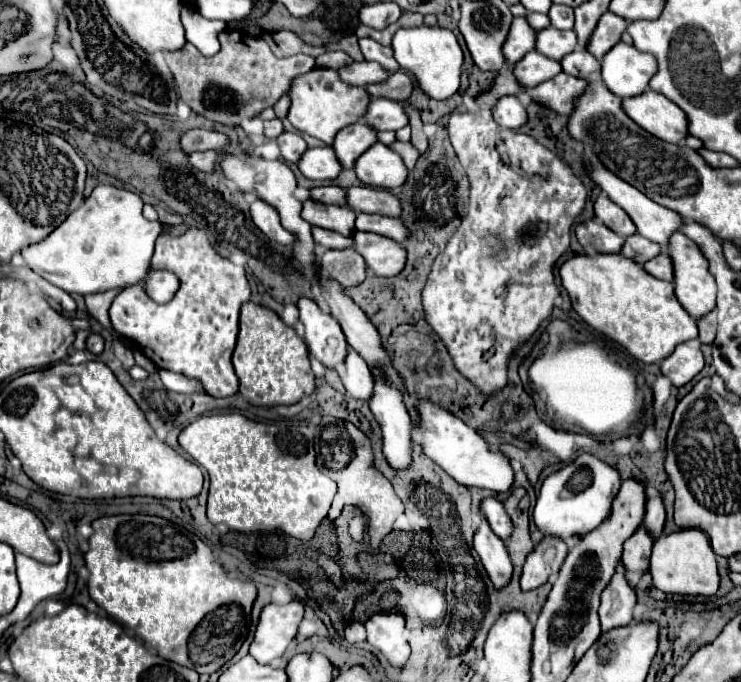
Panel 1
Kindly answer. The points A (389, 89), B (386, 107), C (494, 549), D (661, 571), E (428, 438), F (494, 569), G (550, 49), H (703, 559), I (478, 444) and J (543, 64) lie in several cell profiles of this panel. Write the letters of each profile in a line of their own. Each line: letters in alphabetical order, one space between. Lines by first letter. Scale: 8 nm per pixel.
A
B
C F
D H
E I
G
J

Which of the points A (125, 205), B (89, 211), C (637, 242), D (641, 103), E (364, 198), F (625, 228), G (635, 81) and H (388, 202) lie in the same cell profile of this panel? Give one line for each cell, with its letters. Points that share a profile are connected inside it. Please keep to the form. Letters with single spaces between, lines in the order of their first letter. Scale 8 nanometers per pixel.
A B
C
D
E H
F
G

